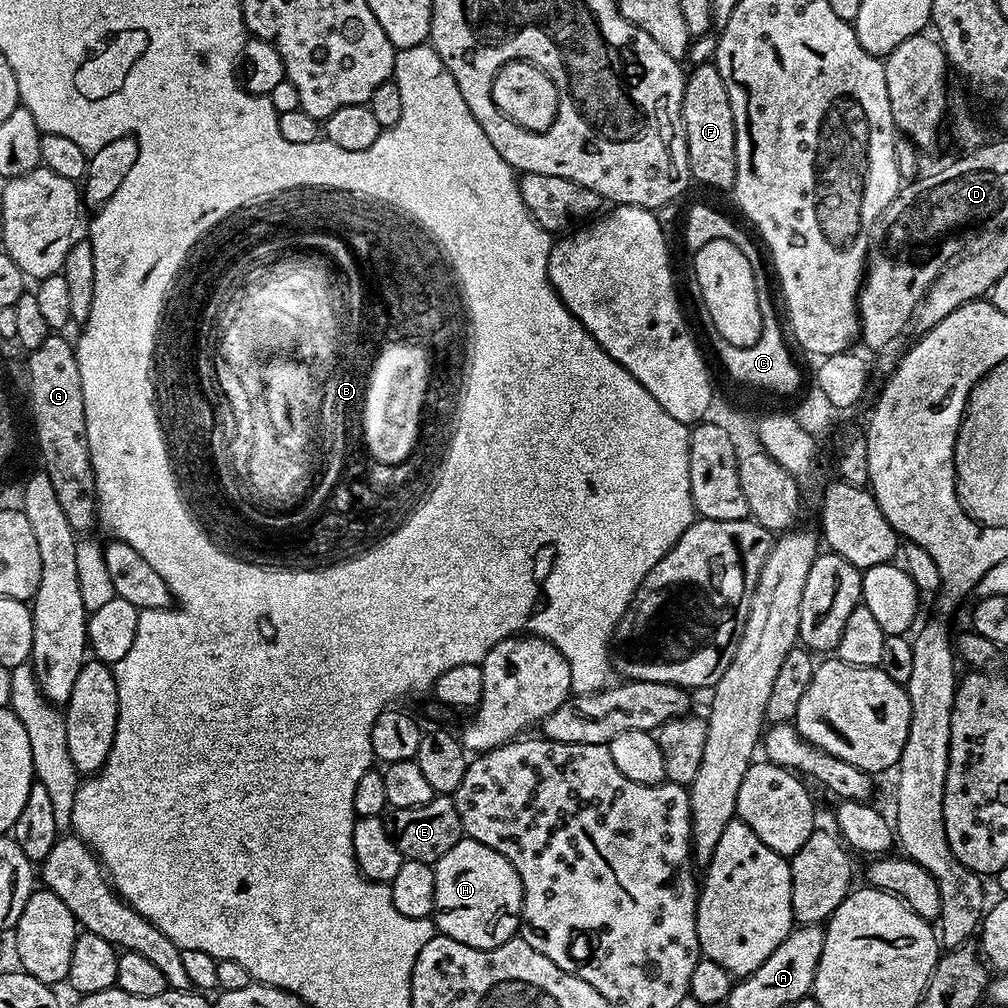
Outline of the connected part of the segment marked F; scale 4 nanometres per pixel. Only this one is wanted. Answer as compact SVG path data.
M712 62L695 65L691 71L687 73L682 94L688 171L695 183L697 180L708 188L731 189L736 182L736 135L726 82L722 82L722 74L718 74Z

